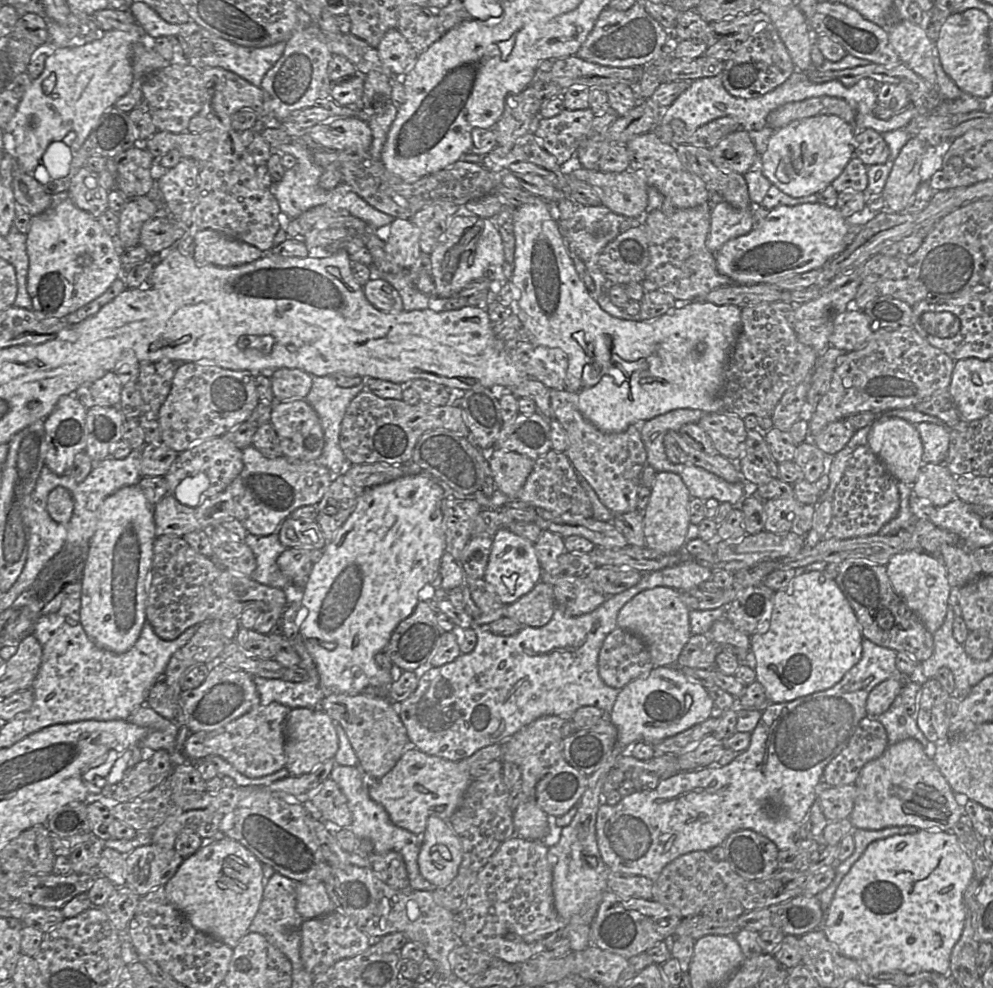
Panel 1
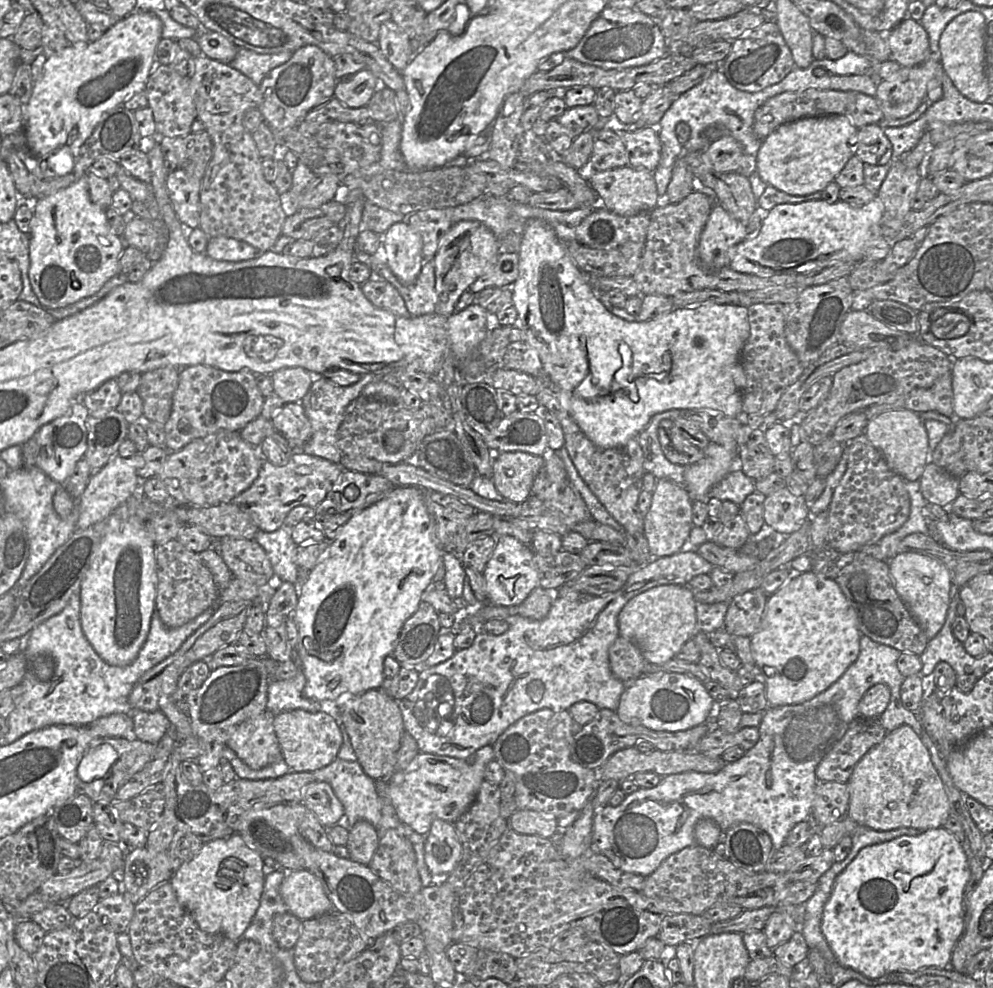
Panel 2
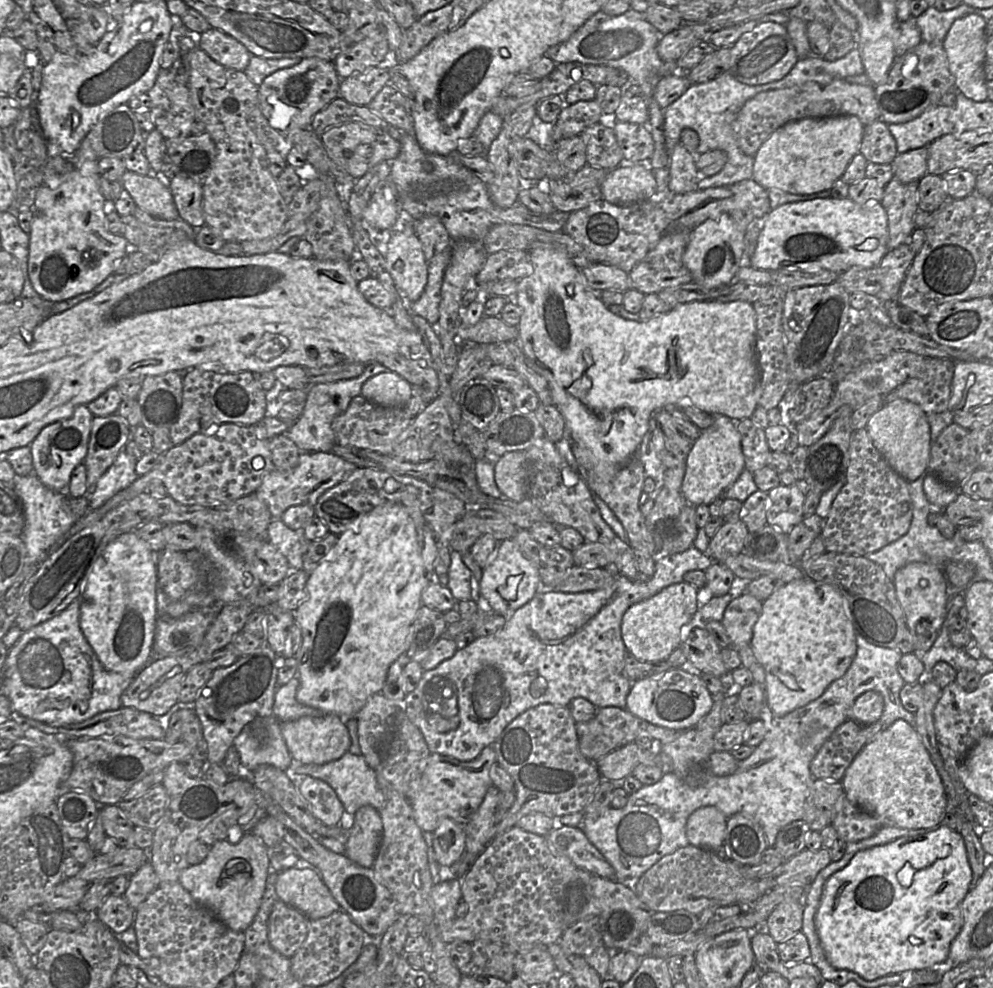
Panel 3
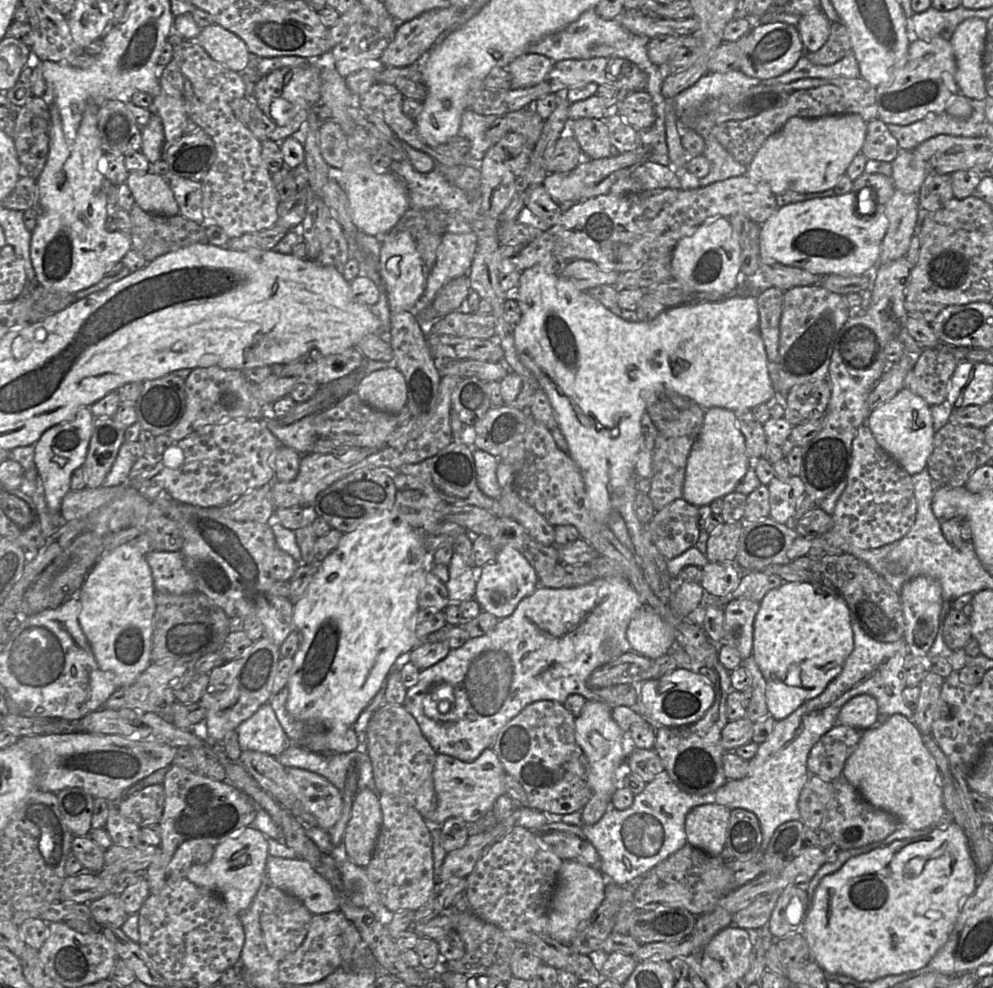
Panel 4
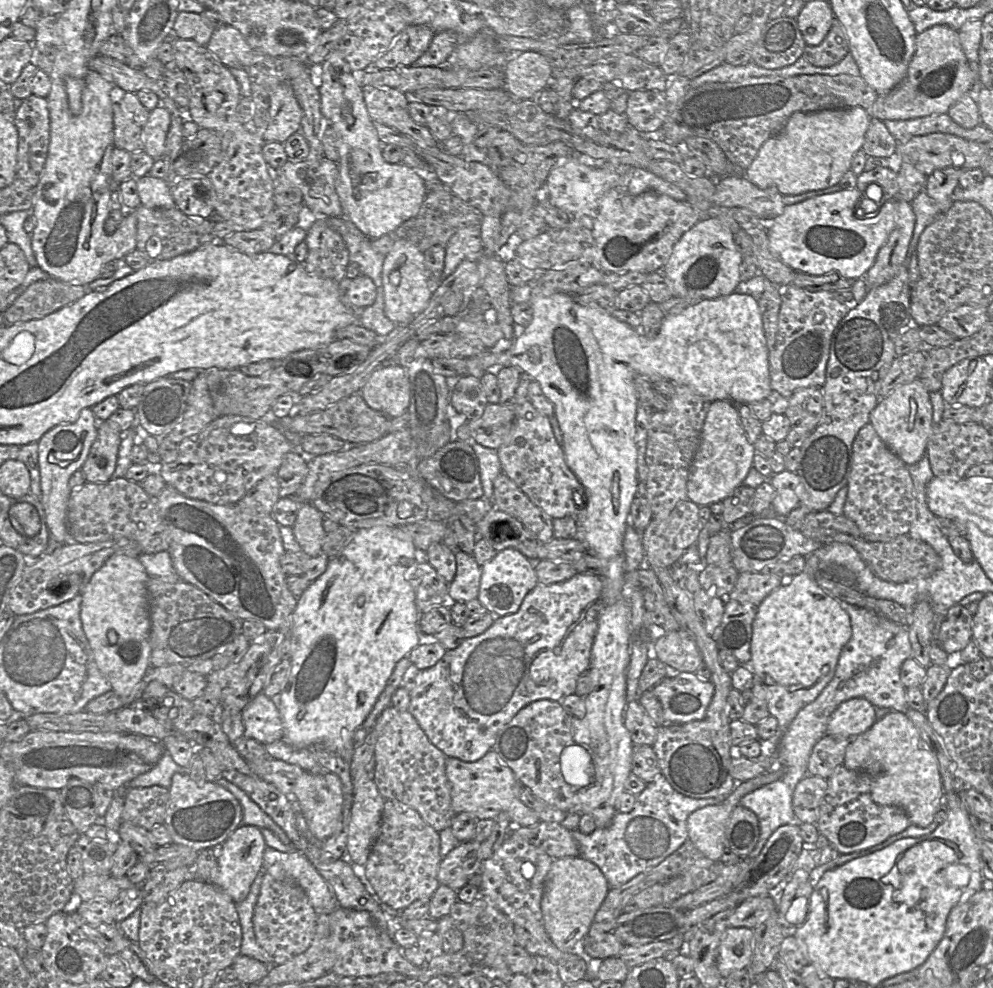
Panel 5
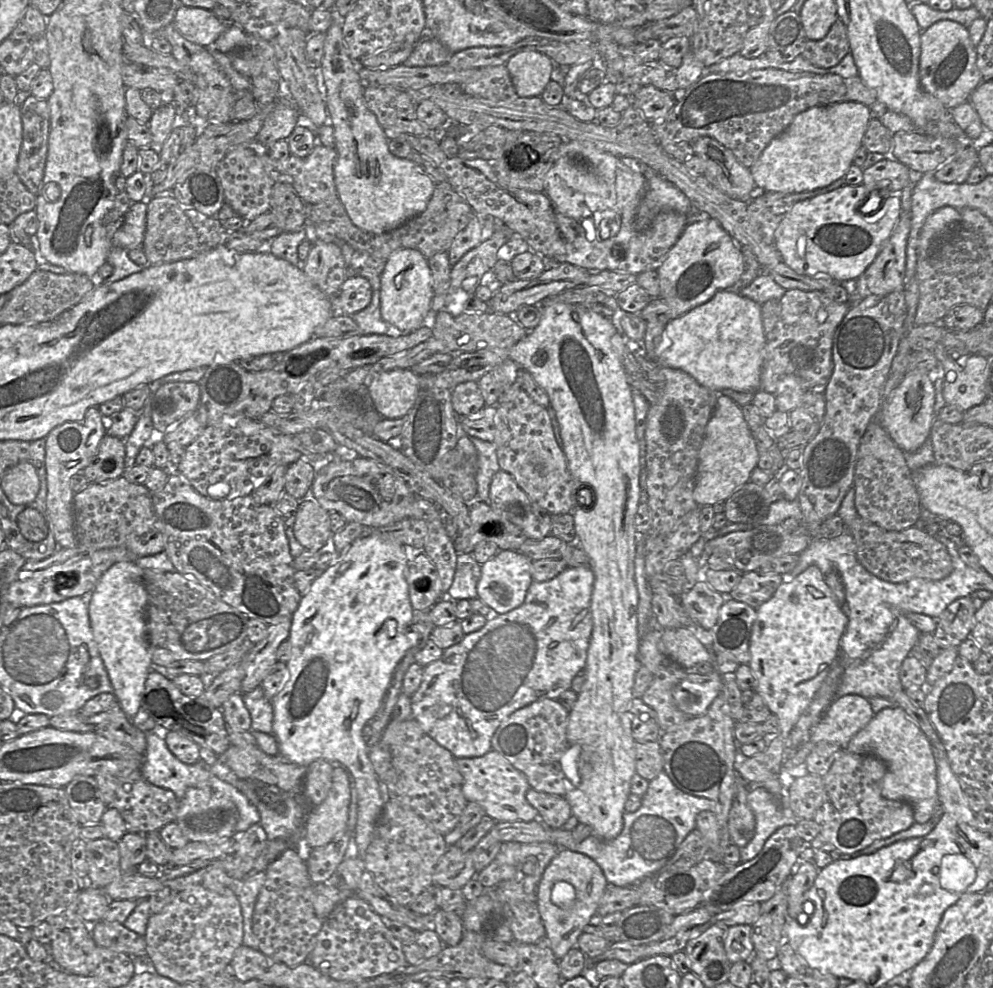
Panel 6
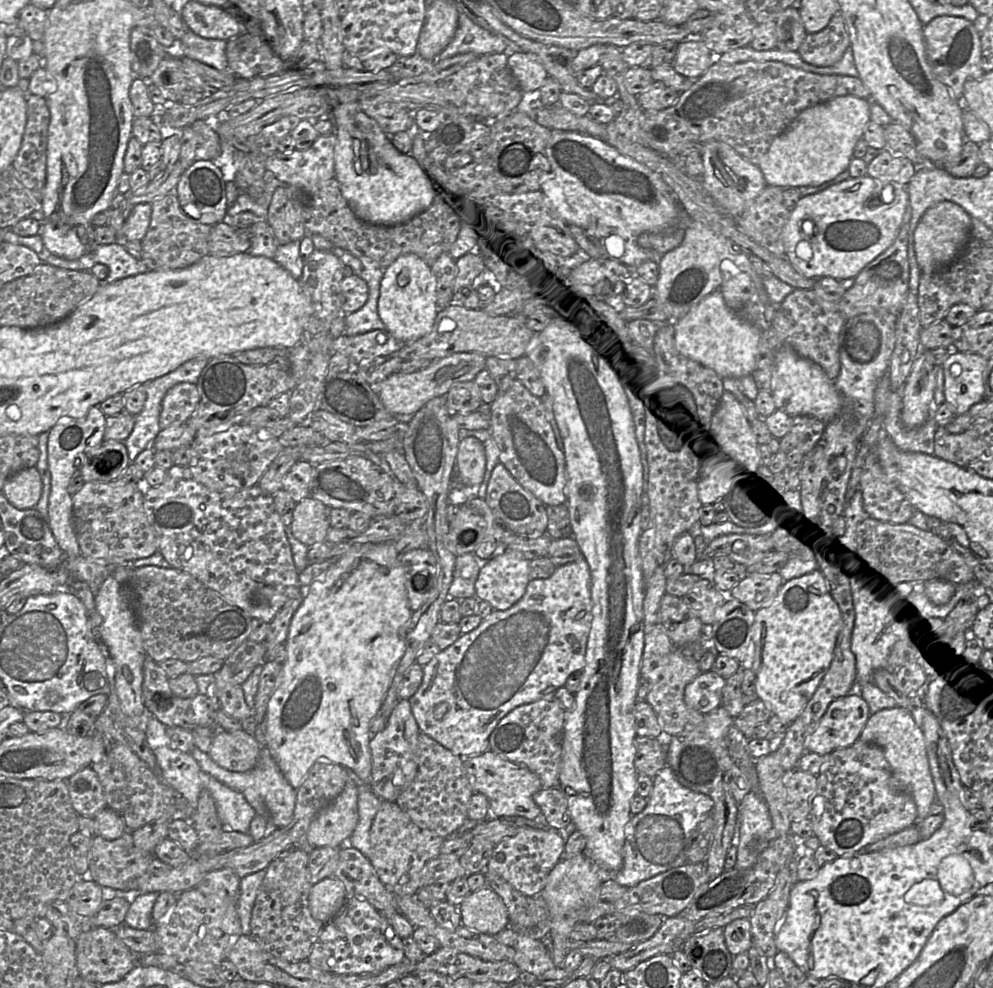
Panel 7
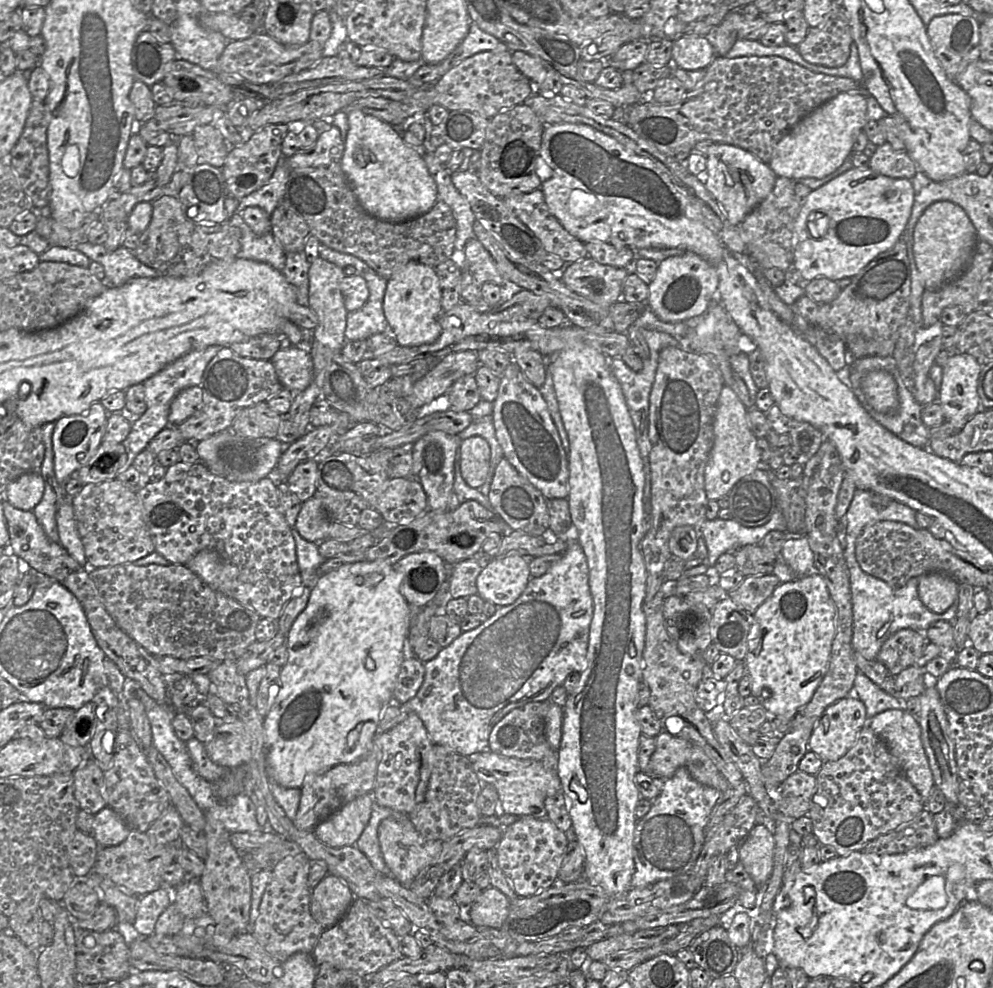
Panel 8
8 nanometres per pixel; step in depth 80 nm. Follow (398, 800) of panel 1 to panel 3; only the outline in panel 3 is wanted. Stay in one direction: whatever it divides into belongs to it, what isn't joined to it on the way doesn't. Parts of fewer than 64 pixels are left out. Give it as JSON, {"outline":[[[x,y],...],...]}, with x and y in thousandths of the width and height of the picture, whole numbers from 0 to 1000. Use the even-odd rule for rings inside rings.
{"outline":[[[489,755],[478,769],[471,771],[434,762],[428,770],[418,807],[411,809],[422,838],[426,842],[435,843],[447,828],[468,834],[480,821],[491,798],[495,795],[492,780],[499,770],[496,755]]]}

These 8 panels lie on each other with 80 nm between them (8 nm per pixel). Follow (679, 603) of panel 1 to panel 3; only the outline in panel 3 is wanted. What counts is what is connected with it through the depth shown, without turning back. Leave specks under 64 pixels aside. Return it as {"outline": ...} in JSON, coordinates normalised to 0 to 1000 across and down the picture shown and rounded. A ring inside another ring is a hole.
{"outline":[[[688,588],[633,614],[625,630],[625,644],[632,662],[656,672],[672,669],[674,663],[685,655],[693,636],[691,633],[702,618],[702,599],[703,596]]]}

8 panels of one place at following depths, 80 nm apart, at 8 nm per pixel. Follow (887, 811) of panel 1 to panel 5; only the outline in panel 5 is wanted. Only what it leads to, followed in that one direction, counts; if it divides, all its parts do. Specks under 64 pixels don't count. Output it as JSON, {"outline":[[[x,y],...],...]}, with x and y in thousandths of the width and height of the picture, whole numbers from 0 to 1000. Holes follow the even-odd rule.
{"outline":[[[897,720],[882,729],[877,737],[858,747],[849,774],[876,786],[877,806],[881,813],[907,818],[917,834],[924,837],[937,835],[945,816],[951,811],[944,769],[910,721]]]}

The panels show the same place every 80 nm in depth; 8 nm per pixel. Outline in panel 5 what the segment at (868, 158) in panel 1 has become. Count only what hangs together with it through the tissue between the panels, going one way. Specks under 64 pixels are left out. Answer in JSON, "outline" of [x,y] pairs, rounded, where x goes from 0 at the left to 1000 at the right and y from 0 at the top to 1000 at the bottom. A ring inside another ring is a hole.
{"outline":[[[877,118],[867,151],[873,158],[902,161],[903,143],[889,122]]]}

